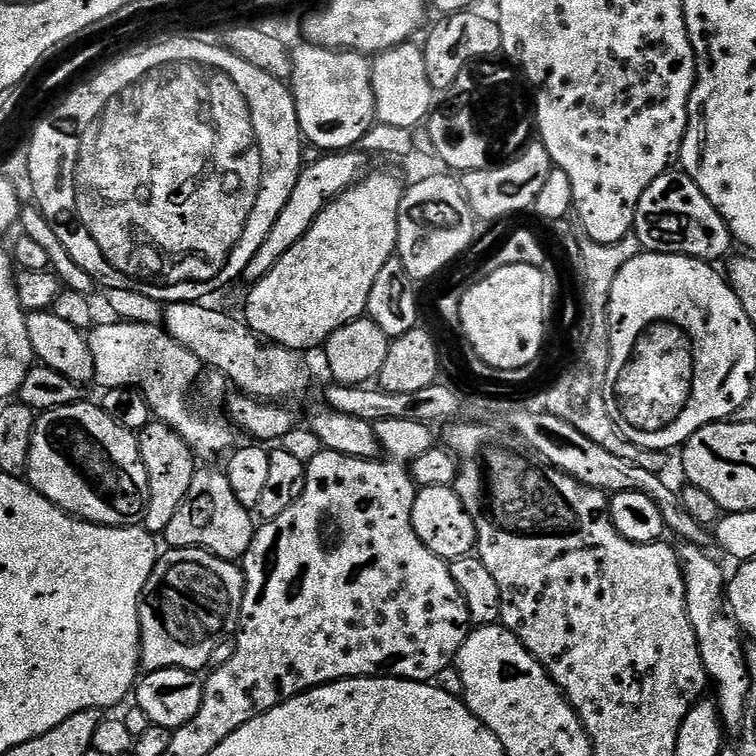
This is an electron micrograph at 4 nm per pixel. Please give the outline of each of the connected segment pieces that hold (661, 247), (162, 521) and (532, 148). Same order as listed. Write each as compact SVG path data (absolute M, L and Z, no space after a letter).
M683 170L666 171L658 178L654 178L650 186L646 186L646 194L642 194L638 202L634 236L643 251L661 252L667 256L689 256L705 262L717 262L716 260L722 259L731 248L734 248L732 232L728 229L722 214L718 214L710 198L706 198L706 194L698 190L698 186Z
M158 419L147 424L138 433L138 439L142 466L146 466L148 475L148 509L144 511L142 524L149 532L162 534L166 526L170 526L174 514L178 514L178 506L182 506L186 494L190 494L190 482L194 482L198 456L176 431Z
M532 143L523 149L522 154L496 168L463 173L462 183L464 193L468 195L468 204L481 221L500 220L503 216L524 212L527 208L529 211L535 205L538 193L546 183L546 178L550 178L554 165L543 144Z

